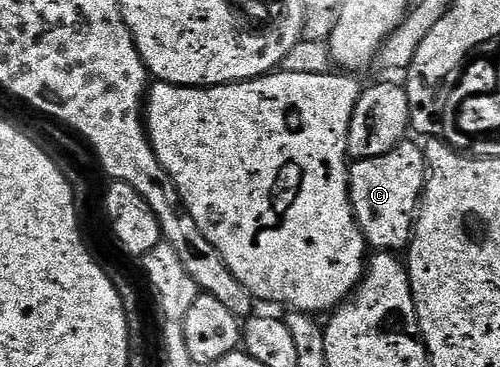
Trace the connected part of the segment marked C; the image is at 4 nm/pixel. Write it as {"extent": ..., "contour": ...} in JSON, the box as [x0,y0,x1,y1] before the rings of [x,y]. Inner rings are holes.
{"extent":[349,141,427,254],"contour":[[[402,141],[392,153],[353,161],[349,166],[349,202],[370,250],[396,254],[408,250],[413,239],[421,194],[425,192],[427,162],[424,148],[412,145],[411,141]]]}

